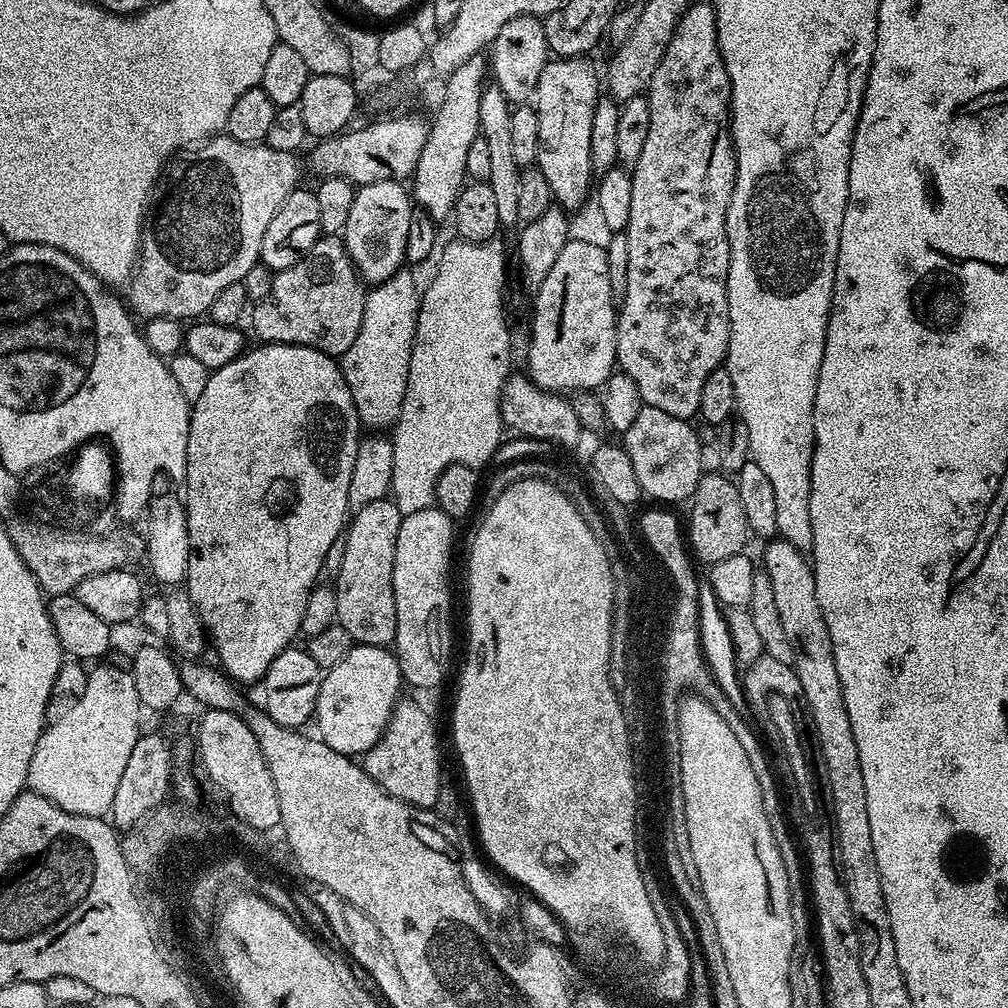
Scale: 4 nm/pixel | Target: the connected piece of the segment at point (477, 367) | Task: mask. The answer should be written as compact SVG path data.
M496 238L484 243L453 239L439 249L436 277L420 298L405 400L390 432L394 450L390 499L398 506L401 517L436 504L436 483L452 464L479 469L495 454L500 431L506 428L500 413L500 395L513 368L512 336L504 317L504 248Z

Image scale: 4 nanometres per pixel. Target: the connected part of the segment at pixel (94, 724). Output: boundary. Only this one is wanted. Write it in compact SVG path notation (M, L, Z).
M108 662L97 663L93 667L97 668L94 670L92 668L87 673L84 692L69 703L72 705L53 724L51 721L45 727L43 734L38 738L38 746L34 746L34 758L30 758L27 787L42 798L54 802L54 806L79 816L104 818L111 813L122 770L129 761L136 740L142 735L140 728L142 705L131 671L127 667L115 668L112 664L104 663Z

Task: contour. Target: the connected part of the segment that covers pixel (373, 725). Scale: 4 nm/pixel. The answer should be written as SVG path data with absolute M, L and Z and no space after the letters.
M356 644L348 651L346 658L338 662L338 666L324 672L324 680L318 690L314 717L314 725L316 724L317 728L315 731L319 739L324 740L326 746L330 746L330 750L338 750L338 754L353 758L363 757L364 753L370 751L382 738L392 717L392 711L398 703L398 697L401 695L400 688L402 689L402 677L395 651L378 644Z

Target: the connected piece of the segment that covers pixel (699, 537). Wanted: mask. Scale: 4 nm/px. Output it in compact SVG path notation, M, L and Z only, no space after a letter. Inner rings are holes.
M716 470L705 471L694 490L690 507L692 517L688 524L686 520L686 540L697 561L700 559L704 566L711 566L714 562L722 562L722 558L730 558L745 551L744 543L750 540L750 533L746 514L742 511L742 498L738 498L735 479Z

